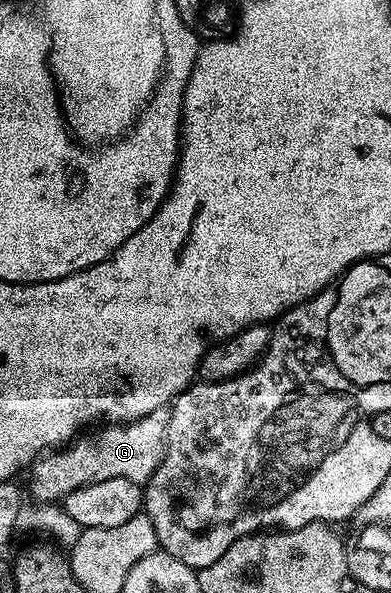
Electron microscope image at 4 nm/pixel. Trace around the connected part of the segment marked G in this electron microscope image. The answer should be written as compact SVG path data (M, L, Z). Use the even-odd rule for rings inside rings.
M163 408L134 422L106 424L83 432L73 442L35 458L28 470L31 499L38 504L58 504L76 488L100 484L100 480L119 478L144 484L164 460L169 423L170 411Z

